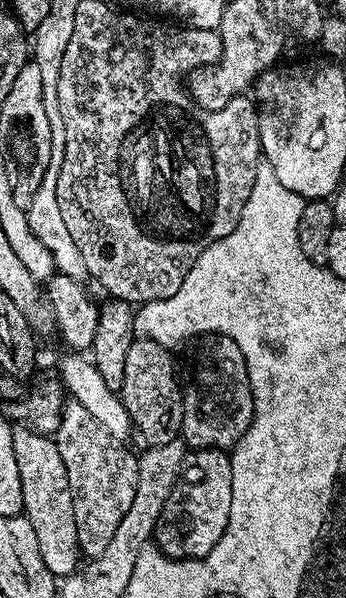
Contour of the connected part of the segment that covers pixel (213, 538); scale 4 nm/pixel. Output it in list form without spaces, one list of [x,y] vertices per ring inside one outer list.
[[[220,448],[186,451],[177,481],[159,514],[152,543],[173,560],[202,560],[223,538],[231,518],[230,453]]]

